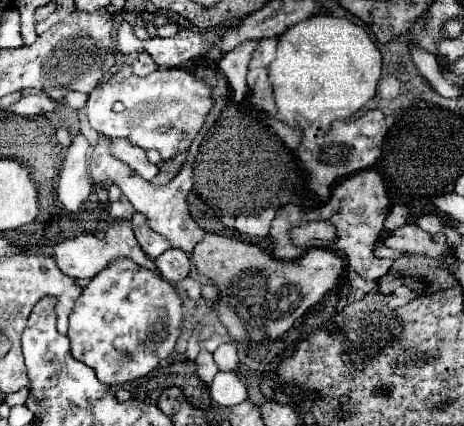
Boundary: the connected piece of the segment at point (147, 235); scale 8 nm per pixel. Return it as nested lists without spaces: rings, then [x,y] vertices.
[[[138,226],[138,228],[134,228],[134,234],[136,234],[142,250],[144,250],[150,258],[158,258],[158,256],[164,254],[166,250],[170,250],[170,244],[166,242],[166,238],[160,236],[158,232],[150,230],[148,226]]]

